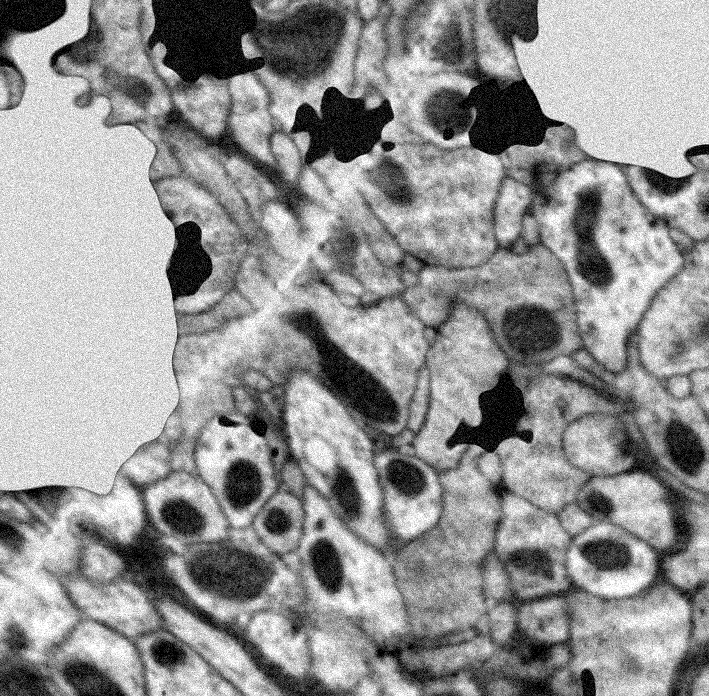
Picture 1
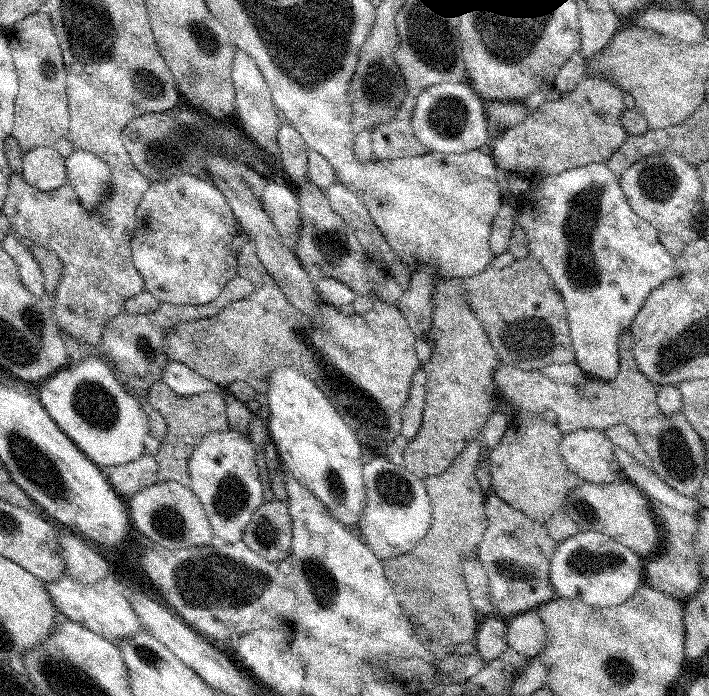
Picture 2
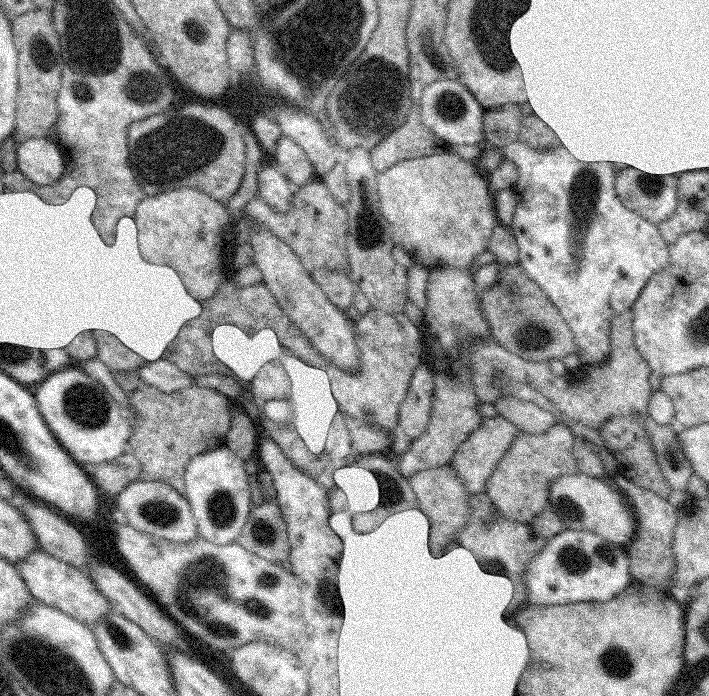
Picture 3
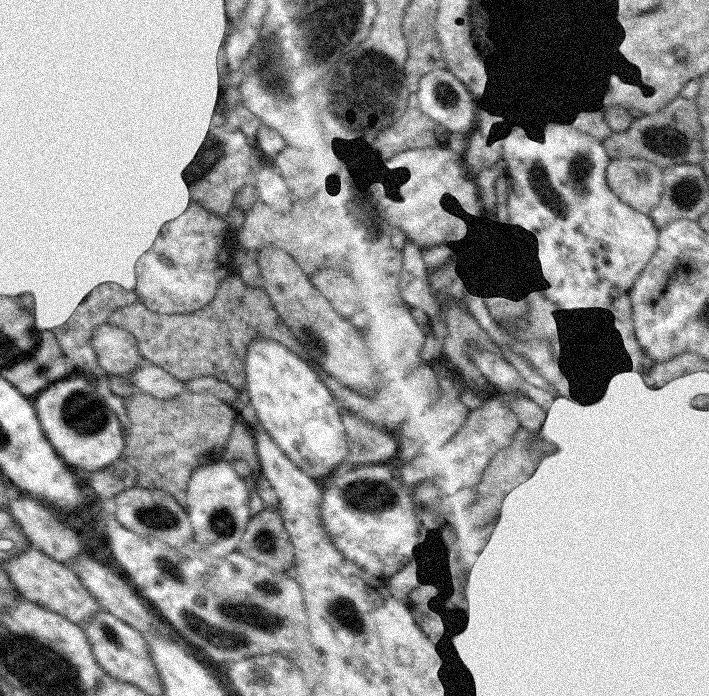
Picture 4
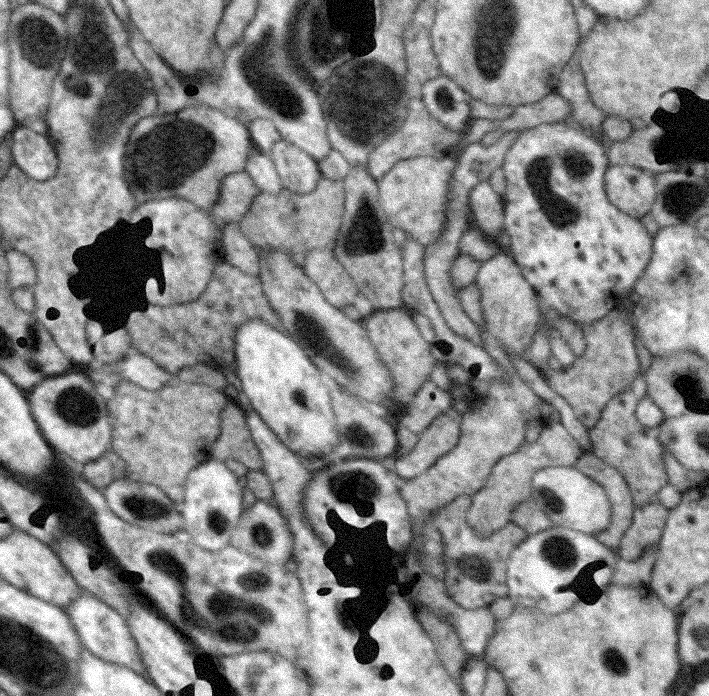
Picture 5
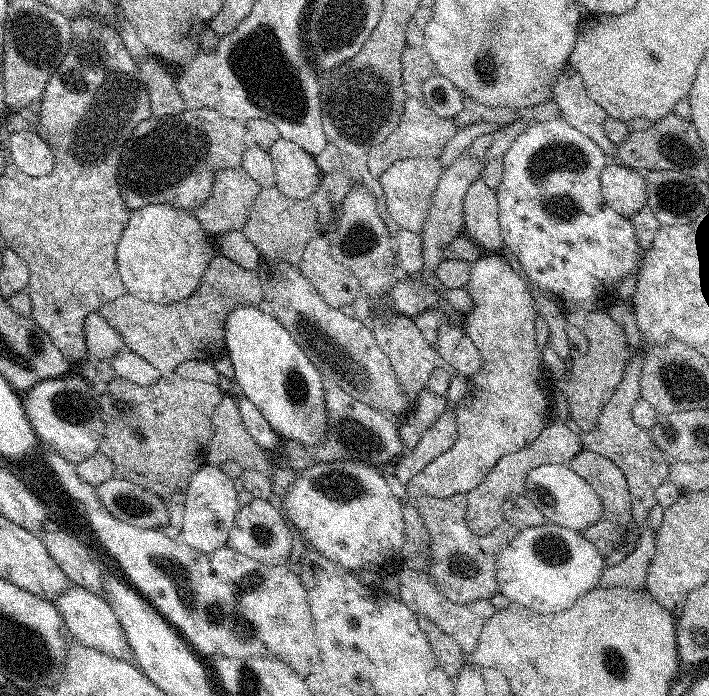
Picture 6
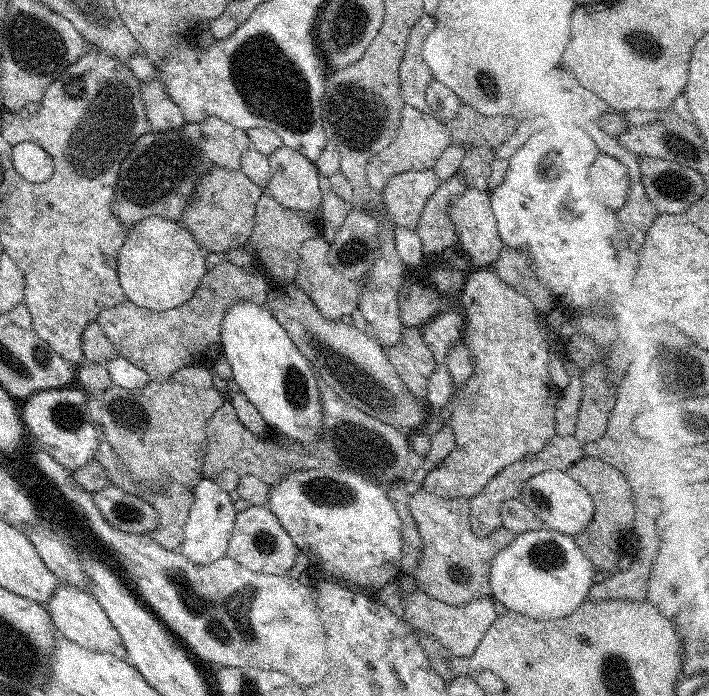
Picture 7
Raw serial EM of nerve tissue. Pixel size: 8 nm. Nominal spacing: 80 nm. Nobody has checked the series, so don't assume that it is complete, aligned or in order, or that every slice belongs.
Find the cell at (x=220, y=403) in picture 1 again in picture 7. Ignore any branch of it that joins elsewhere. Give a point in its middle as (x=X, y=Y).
(x=161, y=434)

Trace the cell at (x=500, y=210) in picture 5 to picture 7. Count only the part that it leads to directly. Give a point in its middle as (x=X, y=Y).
(x=508, y=409)

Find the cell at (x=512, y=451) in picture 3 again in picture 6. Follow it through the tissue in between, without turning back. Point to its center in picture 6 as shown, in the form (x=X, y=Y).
(x=557, y=445)

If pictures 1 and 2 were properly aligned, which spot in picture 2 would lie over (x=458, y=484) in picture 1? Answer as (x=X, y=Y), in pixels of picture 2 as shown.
(x=451, y=493)

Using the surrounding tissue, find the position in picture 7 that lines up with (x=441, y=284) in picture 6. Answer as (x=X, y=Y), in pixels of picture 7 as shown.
(x=444, y=293)

